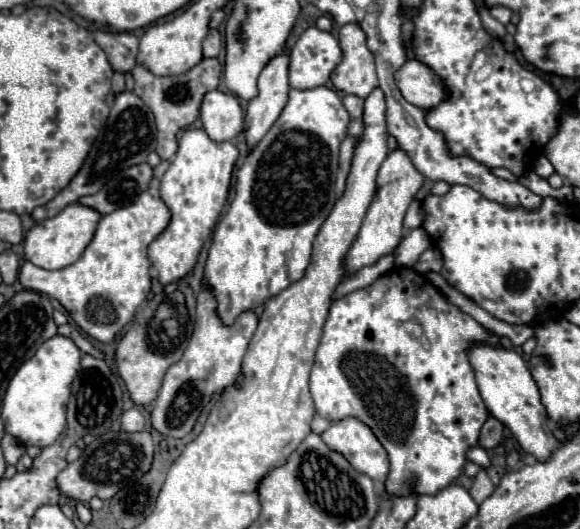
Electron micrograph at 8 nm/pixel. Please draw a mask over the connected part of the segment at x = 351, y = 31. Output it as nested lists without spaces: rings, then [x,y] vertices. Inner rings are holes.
[[[347,23],[339,31],[339,43],[343,49],[343,59],[335,67],[331,83],[341,93],[365,99],[378,87],[373,53],[367,49],[365,33],[357,23]]]

